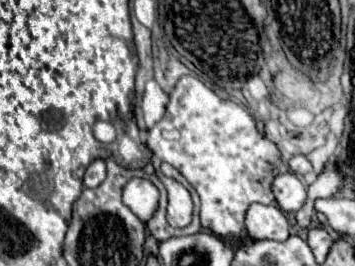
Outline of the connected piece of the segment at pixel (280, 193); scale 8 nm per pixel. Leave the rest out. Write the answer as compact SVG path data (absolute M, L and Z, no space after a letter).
M283 172L275 176L273 194L283 212L297 212L307 198L305 184L291 172Z

